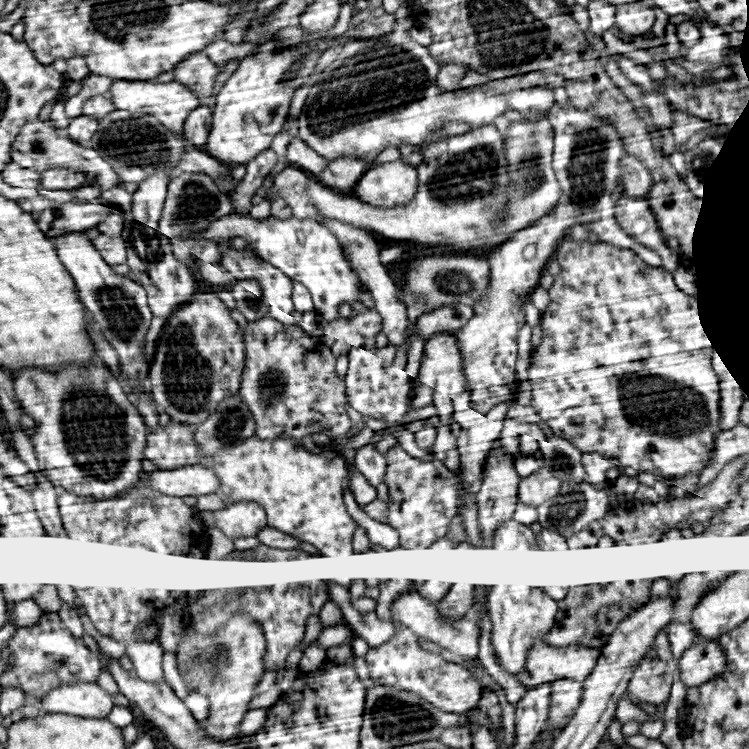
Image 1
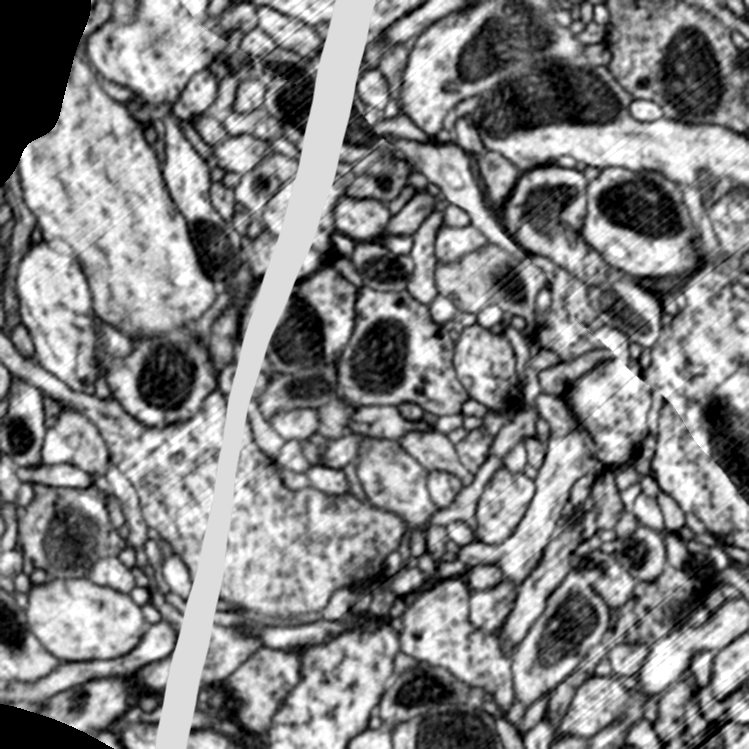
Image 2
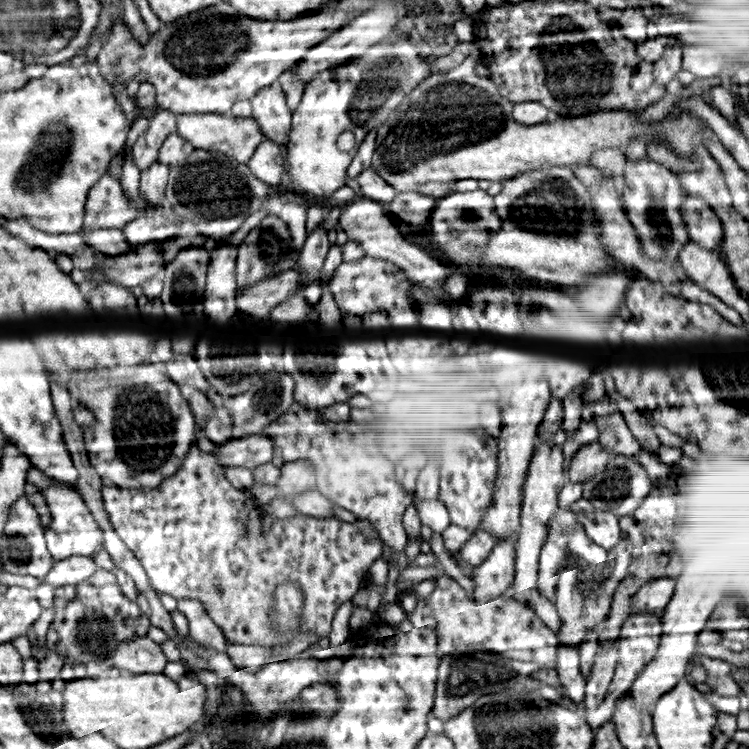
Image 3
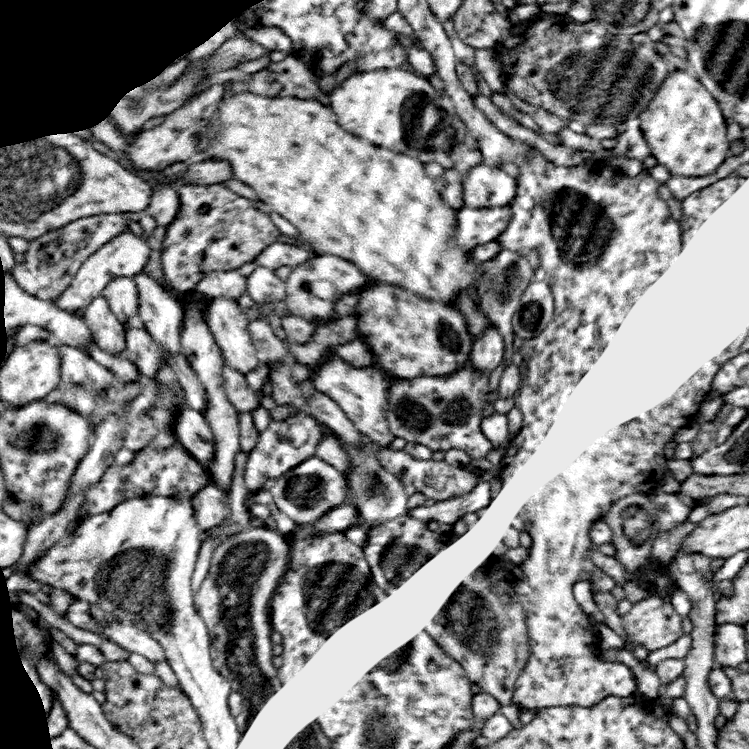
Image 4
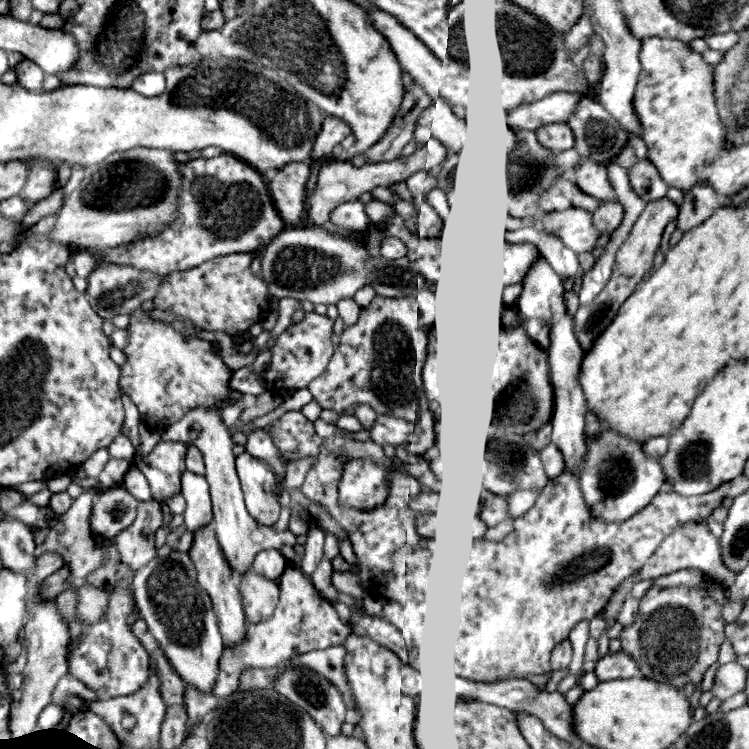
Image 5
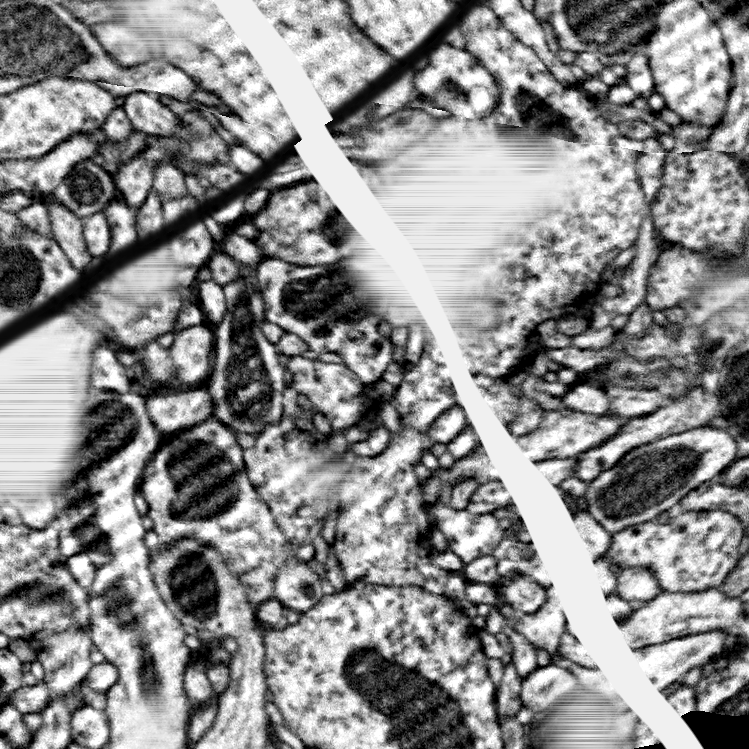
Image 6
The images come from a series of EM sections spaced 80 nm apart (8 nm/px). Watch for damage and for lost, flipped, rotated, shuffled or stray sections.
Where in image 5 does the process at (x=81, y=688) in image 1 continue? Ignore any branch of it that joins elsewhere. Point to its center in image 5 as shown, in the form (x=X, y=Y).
(x=617, y=666)

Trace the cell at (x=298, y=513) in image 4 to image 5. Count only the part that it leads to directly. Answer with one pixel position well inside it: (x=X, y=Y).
(x=350, y=216)

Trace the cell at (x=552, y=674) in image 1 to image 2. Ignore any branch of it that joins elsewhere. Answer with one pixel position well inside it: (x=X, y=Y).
(x=627, y=660)

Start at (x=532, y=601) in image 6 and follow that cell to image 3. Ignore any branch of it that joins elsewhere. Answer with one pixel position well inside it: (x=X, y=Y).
(x=624, y=484)

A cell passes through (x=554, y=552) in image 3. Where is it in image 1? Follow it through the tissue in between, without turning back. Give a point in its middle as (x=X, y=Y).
(x=519, y=612)

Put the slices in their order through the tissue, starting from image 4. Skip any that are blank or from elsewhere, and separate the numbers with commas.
4, 6, 5, 2, 3, 1

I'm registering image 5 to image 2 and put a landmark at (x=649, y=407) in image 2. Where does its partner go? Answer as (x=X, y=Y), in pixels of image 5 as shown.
(x=127, y=360)

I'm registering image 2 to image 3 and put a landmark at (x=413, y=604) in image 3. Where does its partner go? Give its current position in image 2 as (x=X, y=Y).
(x=415, y=601)

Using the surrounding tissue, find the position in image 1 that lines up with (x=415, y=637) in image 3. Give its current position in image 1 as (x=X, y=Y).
(x=342, y=688)

